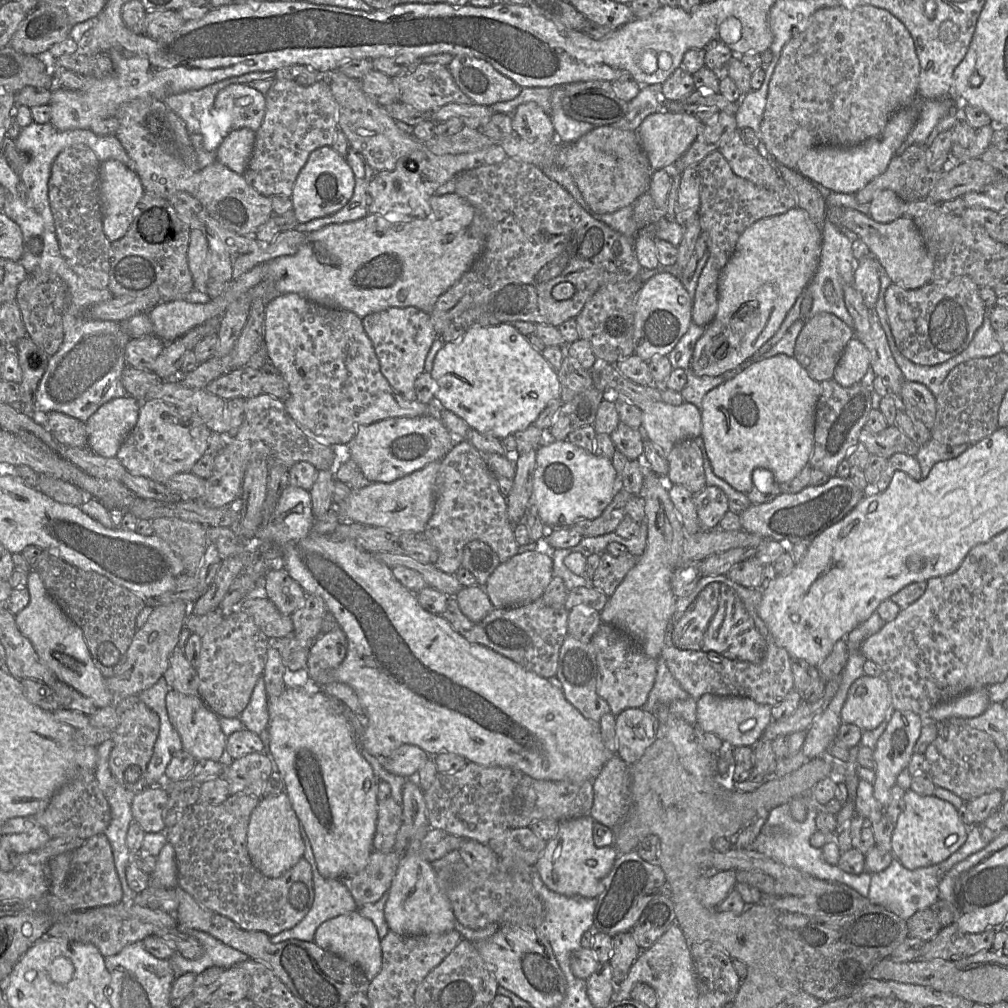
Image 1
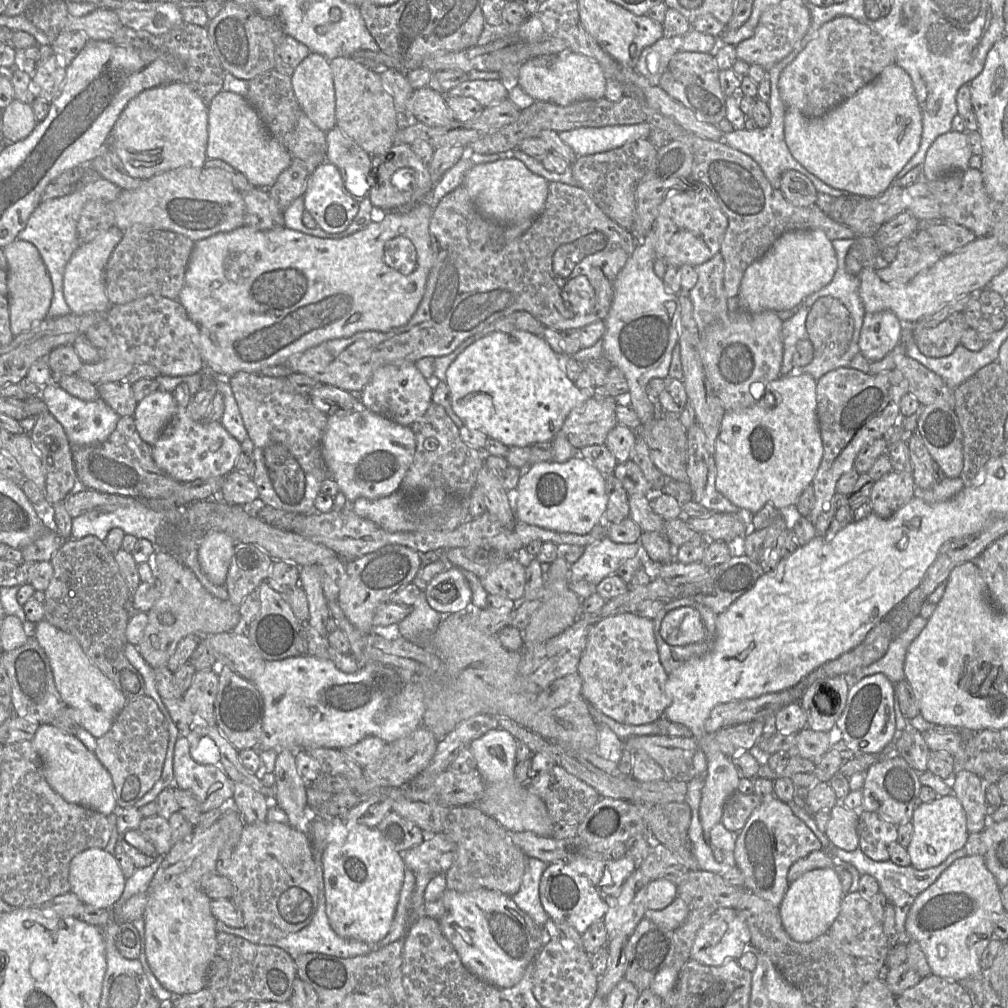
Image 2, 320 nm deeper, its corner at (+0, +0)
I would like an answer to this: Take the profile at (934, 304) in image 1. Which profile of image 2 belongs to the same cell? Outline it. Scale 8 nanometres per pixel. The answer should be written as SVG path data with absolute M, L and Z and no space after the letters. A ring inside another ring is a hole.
M963 312L950 315L933 328L917 327L917 323L912 324L914 340L919 351L931 358L941 358L952 354L968 328Z

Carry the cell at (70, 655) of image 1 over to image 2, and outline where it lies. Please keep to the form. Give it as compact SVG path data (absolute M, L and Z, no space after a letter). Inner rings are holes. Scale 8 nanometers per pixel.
M48 621L34 624L32 636L48 657L55 686L66 706L78 713L78 722L95 738L106 734L127 703L126 697L86 656L77 639Z

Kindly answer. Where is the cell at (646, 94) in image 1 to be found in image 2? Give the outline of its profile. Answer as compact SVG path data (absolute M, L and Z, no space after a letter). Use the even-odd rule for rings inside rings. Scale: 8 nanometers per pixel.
M645 121L633 125L582 127L559 132L558 136L580 157L616 149L640 138L646 139L650 132L651 126Z

